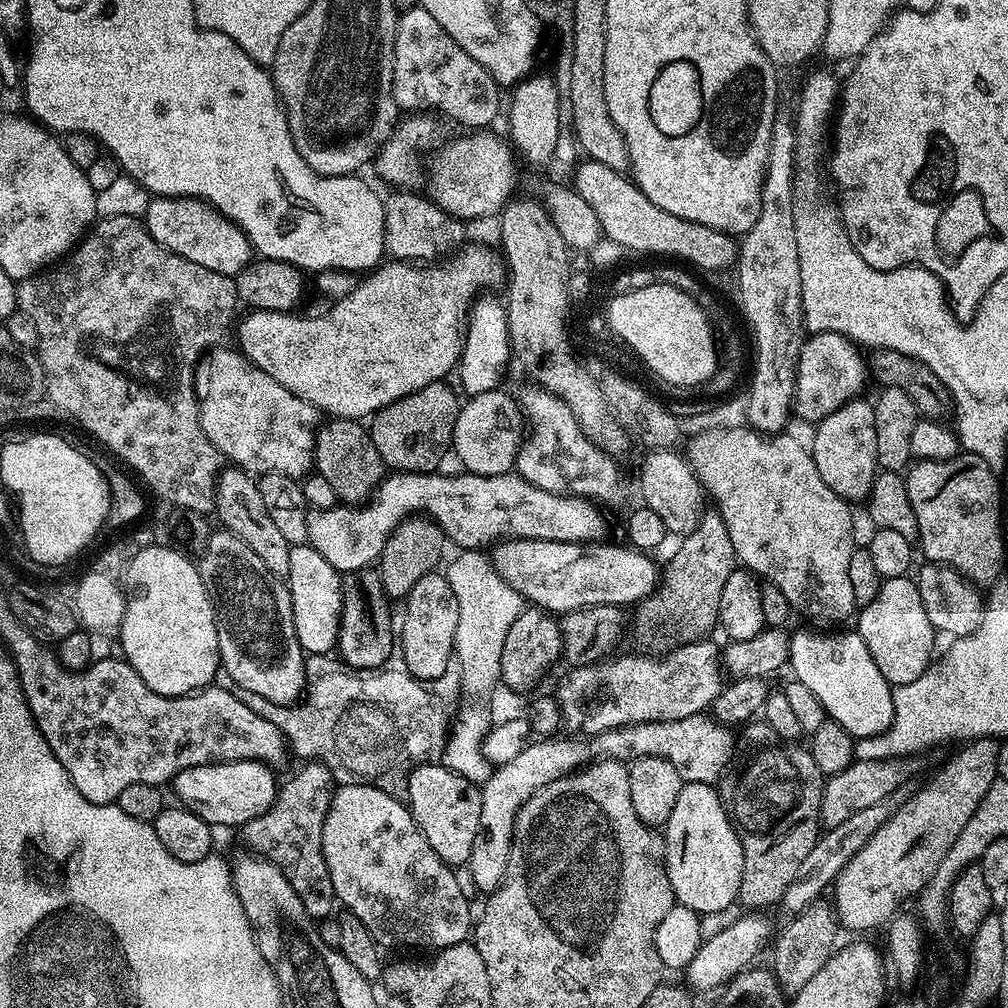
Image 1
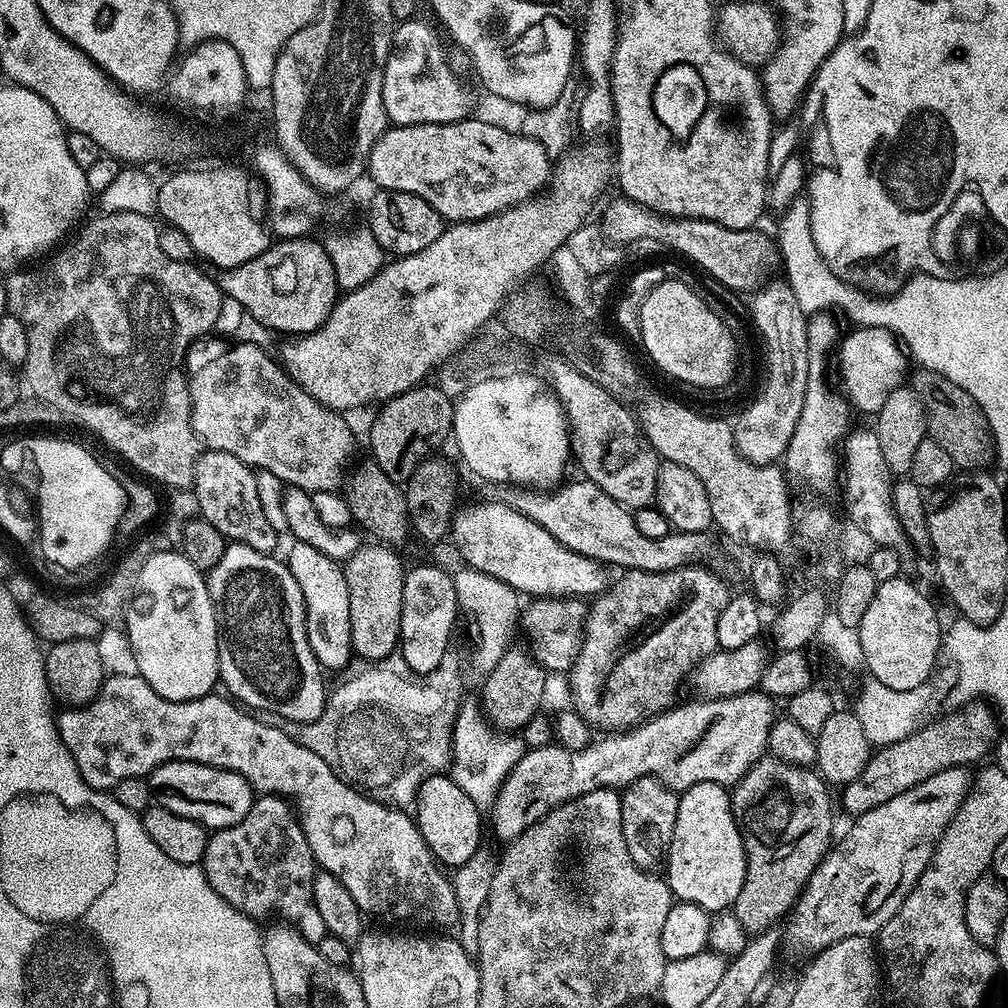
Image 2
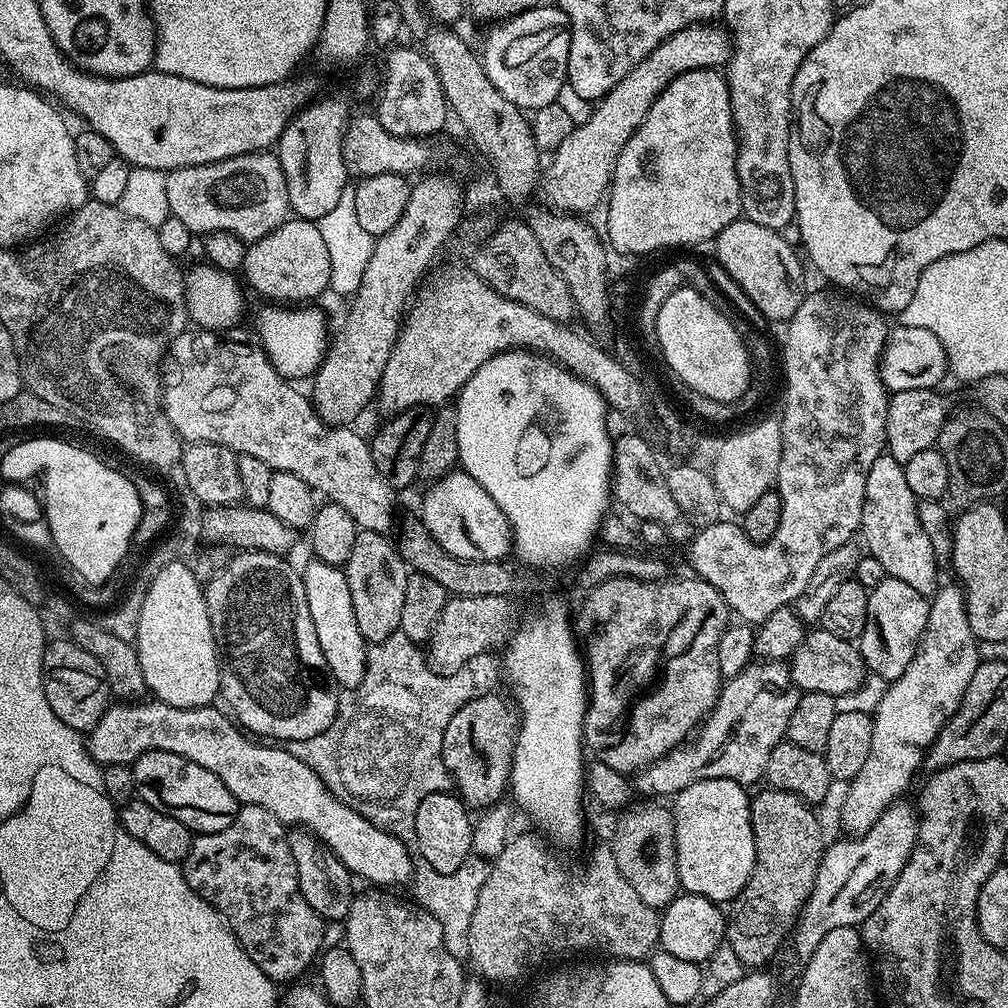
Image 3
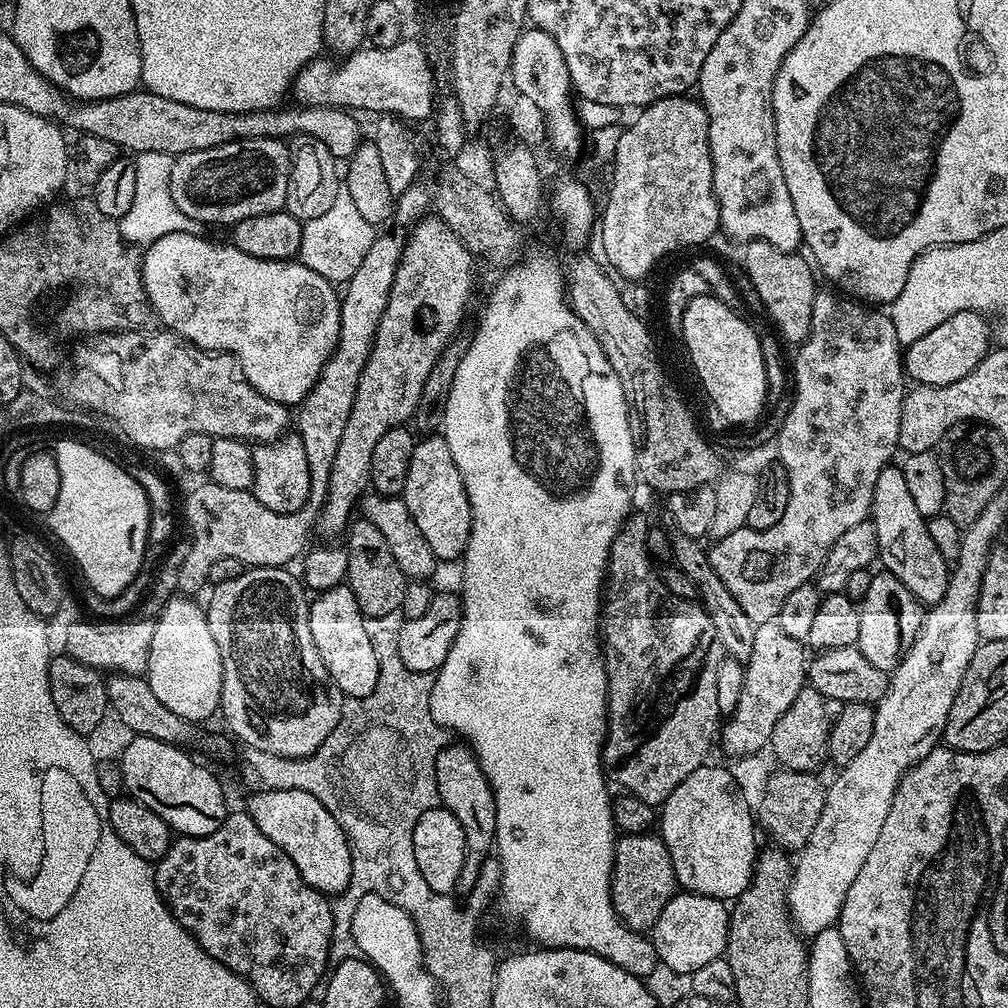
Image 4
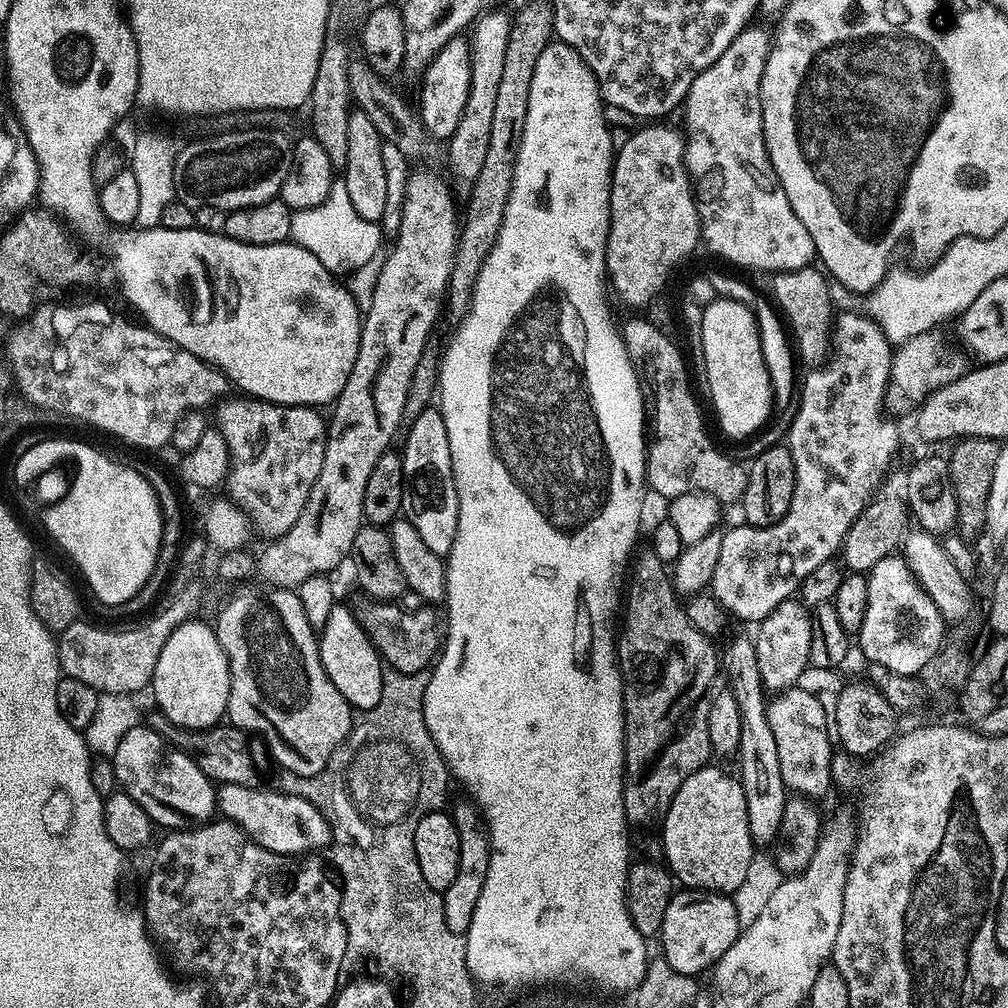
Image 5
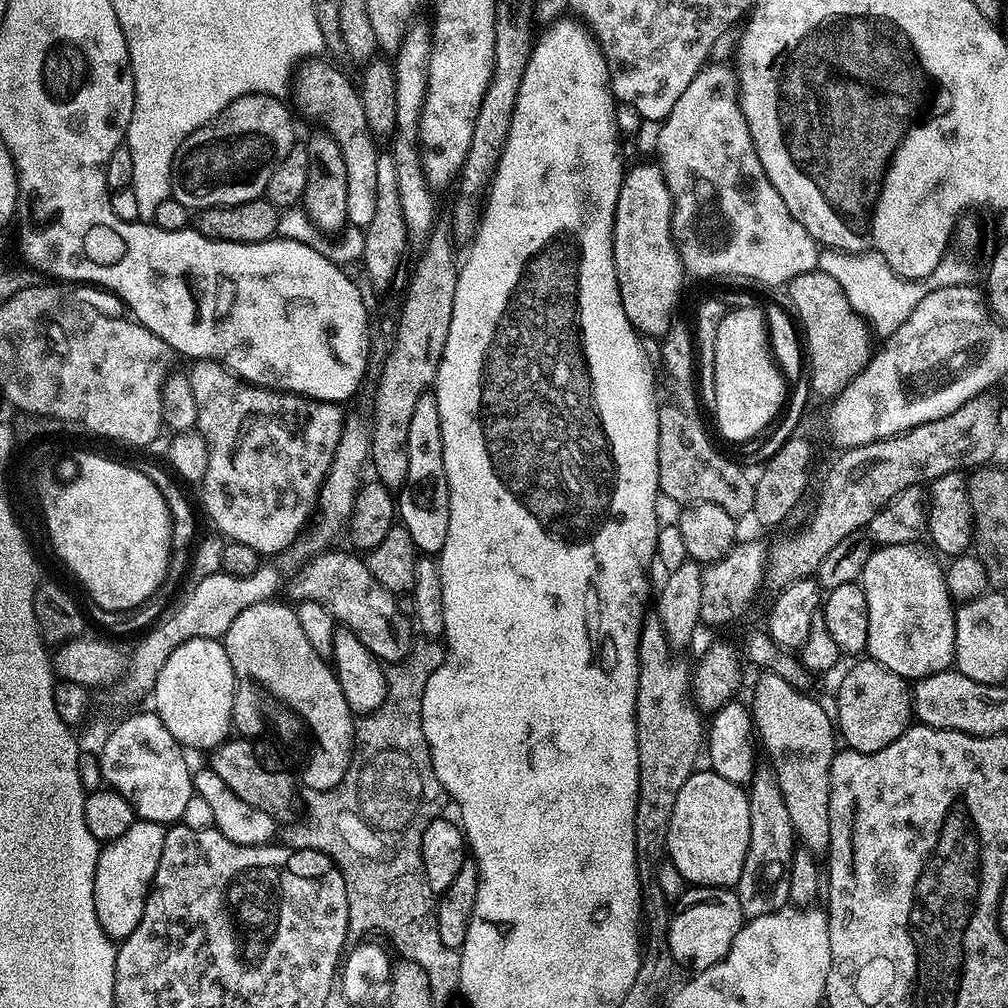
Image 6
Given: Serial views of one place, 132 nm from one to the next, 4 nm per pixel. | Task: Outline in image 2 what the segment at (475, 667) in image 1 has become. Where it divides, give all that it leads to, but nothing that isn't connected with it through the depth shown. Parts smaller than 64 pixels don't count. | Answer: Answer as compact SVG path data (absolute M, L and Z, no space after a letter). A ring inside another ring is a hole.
M465 567L464 572L456 572L456 597L460 603L460 612L468 615L476 623L476 648L485 660L485 665L497 664L509 651L512 634L517 632L522 618L521 593L515 592L506 582L494 578L485 572ZM461 703L454 722L450 775L455 784L466 790L470 802L474 802L482 810L488 810L495 804L496 796L514 766L518 766L523 758L526 744L524 740L519 740L519 735L496 733L485 720L481 705L468 703Z

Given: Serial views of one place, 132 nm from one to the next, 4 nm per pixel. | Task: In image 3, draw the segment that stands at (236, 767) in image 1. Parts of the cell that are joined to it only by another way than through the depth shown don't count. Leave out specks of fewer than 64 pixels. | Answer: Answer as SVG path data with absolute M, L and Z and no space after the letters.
M147 752L131 765L136 783L136 796L145 800L154 810L162 810L162 814L170 814L170 818L178 818L193 833L217 832L226 830L230 822L234 822L238 811L238 802L230 790L218 778L218 774L210 774L206 766L198 766L198 762L190 762L178 754L169 752Z

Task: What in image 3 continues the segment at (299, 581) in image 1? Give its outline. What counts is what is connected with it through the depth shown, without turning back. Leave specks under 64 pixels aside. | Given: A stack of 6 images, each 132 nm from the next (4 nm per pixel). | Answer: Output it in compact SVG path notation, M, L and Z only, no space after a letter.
M315 558L302 568L302 579L306 590L306 606L310 606L310 618L314 622L314 634L318 634L318 646L326 658L331 679L341 689L356 688L366 675L368 648L354 619L354 602L350 602L350 586L346 582L343 567L327 564Z

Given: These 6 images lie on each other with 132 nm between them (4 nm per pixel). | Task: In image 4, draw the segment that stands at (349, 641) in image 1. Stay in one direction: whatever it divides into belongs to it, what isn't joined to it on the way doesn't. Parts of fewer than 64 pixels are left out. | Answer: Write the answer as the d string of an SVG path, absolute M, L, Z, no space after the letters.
M356 518L346 529L346 547L348 550L348 589L354 594L358 606L365 617L388 616L400 612L400 603L406 578L402 570L398 570L398 562L394 554L390 554L390 546L386 546L386 538L382 538L378 526L363 518Z

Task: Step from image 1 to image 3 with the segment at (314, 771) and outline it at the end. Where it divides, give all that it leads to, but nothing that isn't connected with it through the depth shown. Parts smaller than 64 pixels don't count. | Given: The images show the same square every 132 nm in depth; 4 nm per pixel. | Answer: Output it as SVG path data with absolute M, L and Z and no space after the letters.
M253 804L243 805L243 807L237 811L234 822L230 822L230 826L226 826L226 830L205 832L197 835L195 839L193 839L192 849L187 858L183 860L182 867L186 882L207 904L212 905L212 907L224 917L228 927L231 928L233 934L235 934L236 940L246 950L246 954L250 954L250 958L258 966L258 970L262 970L262 974L269 976L277 985L287 985L289 982L299 981L301 977L303 977L300 975L302 975L311 964L313 967L314 961L321 955L322 949L324 948L325 921L310 906L310 902L306 902L306 898L302 894L298 870L294 862L294 854L290 854L285 825L281 824L278 818L274 818L274 814L270 814L270 810L262 810L262 806L254 806Z

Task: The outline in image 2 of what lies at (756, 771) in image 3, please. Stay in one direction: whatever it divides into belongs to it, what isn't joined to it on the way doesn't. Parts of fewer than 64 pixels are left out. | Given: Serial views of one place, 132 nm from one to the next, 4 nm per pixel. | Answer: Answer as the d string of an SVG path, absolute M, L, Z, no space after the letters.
M763 690L755 692L747 692L746 694L734 694L730 698L699 698L693 704L677 703L675 706L668 709L666 712L660 713L659 716L653 716L651 720L644 721L643 724L636 725L635 728L621 732L619 734L608 734L603 738L593 739L592 744L586 750L566 750L559 746L532 746L525 751L523 758L518 762L518 766L514 766L514 770L510 772L506 782L500 788L500 793L496 796L496 802L490 809L492 822L496 830L496 836L503 842L511 842L517 840L524 831L530 826L534 826L546 814L550 814L550 810L554 810L558 806L562 806L566 802L570 802L574 798L578 798L582 794L590 794L594 790L602 790L603 788L615 788L617 790L625 789L629 784L634 783L636 779L652 776L665 787L672 789L679 794L687 790L690 786L698 786L702 782L714 782L715 784L723 784L725 786L735 786L736 783L746 775L755 764L760 761L768 752L768 739L770 738L770 730L772 724L778 719L778 712L774 705L773 697L769 696Z

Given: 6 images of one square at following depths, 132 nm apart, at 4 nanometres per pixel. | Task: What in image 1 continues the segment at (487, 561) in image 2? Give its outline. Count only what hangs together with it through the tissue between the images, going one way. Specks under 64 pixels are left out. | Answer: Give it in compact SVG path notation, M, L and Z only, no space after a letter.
M504 538L491 549L490 559L498 574L518 594L524 597L529 605L543 608L546 612L563 614L579 608L589 608L595 604L615 604L617 606L635 606L645 600L658 583L658 564L652 561L649 553L638 548L609 542L591 544L571 544L557 540L519 540Z

